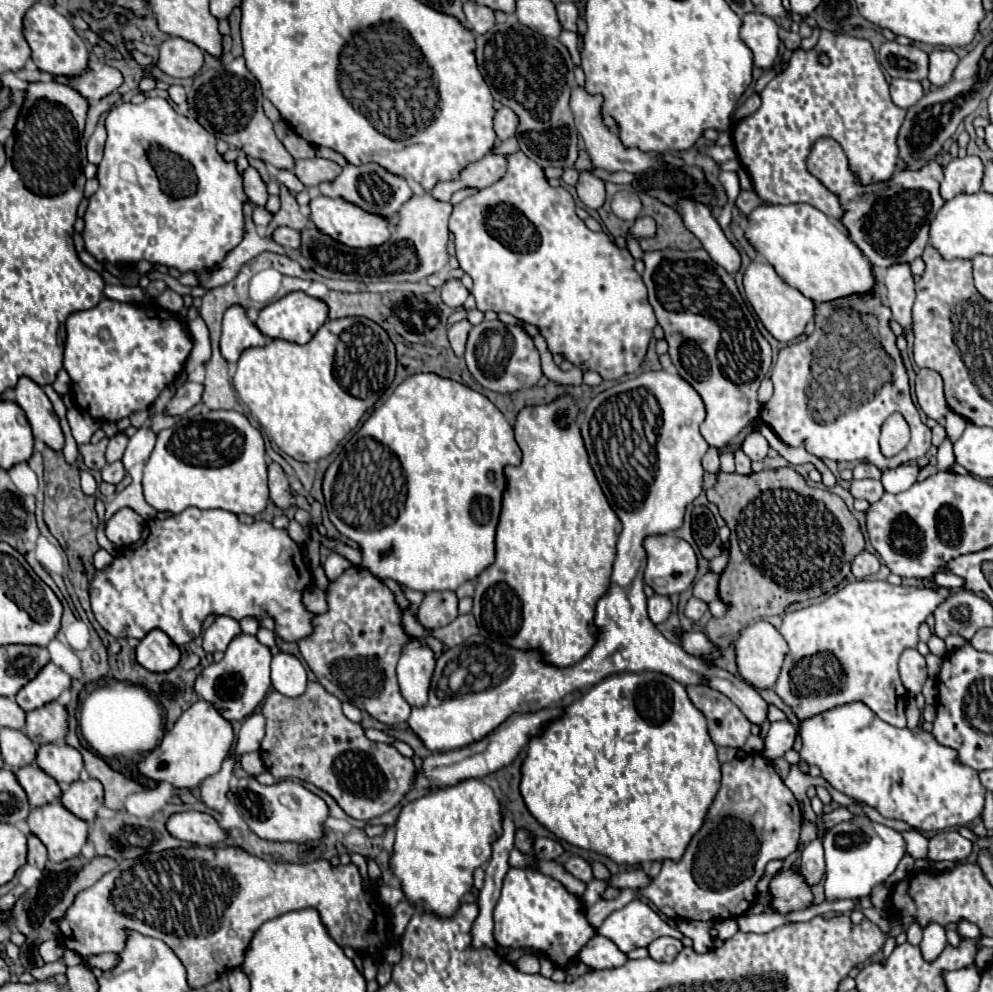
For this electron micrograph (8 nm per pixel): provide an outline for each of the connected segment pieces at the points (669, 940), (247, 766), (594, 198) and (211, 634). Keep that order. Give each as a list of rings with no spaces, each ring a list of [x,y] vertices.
[[[659,937],[659,939],[655,939],[655,941],[647,947],[649,957],[655,959],[655,961],[665,961],[665,949],[667,949],[667,945],[677,947],[677,951],[683,949],[683,945],[681,945],[679,939],[673,939],[673,937]]]
[[[245,753],[245,755],[241,757],[241,765],[243,765],[243,769],[245,769],[249,775],[259,775],[259,773],[265,771],[265,765],[263,765],[259,753]]]
[[[583,171],[579,175],[579,185],[577,185],[579,199],[589,207],[589,209],[599,209],[605,203],[605,185],[601,179],[593,177],[589,171]]]
[[[219,615],[213,625],[203,633],[203,649],[207,653],[215,653],[215,651],[225,651],[229,647],[229,643],[241,635],[241,627],[235,619]]]

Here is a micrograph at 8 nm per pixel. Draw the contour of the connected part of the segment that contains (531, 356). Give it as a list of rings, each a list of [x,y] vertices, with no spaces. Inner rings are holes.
[[[481,323],[481,325],[477,325],[477,327],[473,327],[473,329],[469,331],[465,361],[467,361],[467,369],[471,371],[471,375],[473,375],[485,389],[491,389],[491,391],[495,391],[495,393],[513,393],[513,391],[519,391],[519,389],[523,389],[523,387],[525,387],[525,389],[535,387],[535,385],[539,383],[539,379],[543,377],[541,363],[539,363],[539,351],[535,349],[535,345],[533,345],[533,341],[529,339],[529,335],[527,335],[523,329],[519,329],[519,327],[509,327],[509,333],[511,333],[511,337],[513,337],[513,353],[511,353],[511,359],[509,359],[509,363],[507,363],[505,373],[503,373],[501,377],[497,377],[497,379],[487,379],[487,377],[481,373],[481,369],[477,367],[477,361],[475,361],[475,345],[477,345],[477,341],[479,341],[479,337],[481,337],[481,331],[485,331],[485,329],[495,329],[495,323]]]

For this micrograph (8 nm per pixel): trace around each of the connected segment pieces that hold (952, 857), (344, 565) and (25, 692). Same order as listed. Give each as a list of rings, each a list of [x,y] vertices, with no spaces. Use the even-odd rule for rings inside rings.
[[[941,831],[931,837],[929,845],[929,857],[937,861],[961,862],[969,857],[973,843],[957,831]]]
[[[333,551],[333,553],[327,557],[327,561],[323,563],[323,569],[325,569],[329,581],[335,581],[335,579],[337,579],[339,575],[343,575],[349,567],[353,567],[353,563],[351,563],[349,559],[345,559],[343,555],[335,553],[335,551]]]
[[[51,661],[17,693],[15,701],[23,711],[33,711],[45,703],[57,699],[63,689],[71,685],[71,677]]]

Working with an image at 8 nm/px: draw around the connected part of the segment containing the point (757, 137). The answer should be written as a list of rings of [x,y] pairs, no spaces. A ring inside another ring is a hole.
[[[823,31],[819,43],[811,51],[797,49],[781,75],[775,75],[767,87],[761,91],[761,107],[735,123],[731,137],[735,143],[735,151],[739,155],[741,165],[753,179],[753,189],[761,199],[777,205],[789,203],[809,203],[823,211],[831,219],[839,219],[843,215],[839,201],[831,195],[813,175],[805,169],[805,157],[811,145],[819,137],[833,137],[841,143],[849,157],[851,169],[857,173],[861,183],[887,181],[897,167],[897,131],[905,121],[905,111],[891,101],[889,85],[879,67],[875,51],[869,41],[855,39],[849,35],[833,35],[831,31]],[[825,53],[829,57],[829,65],[819,61],[819,55]]]

